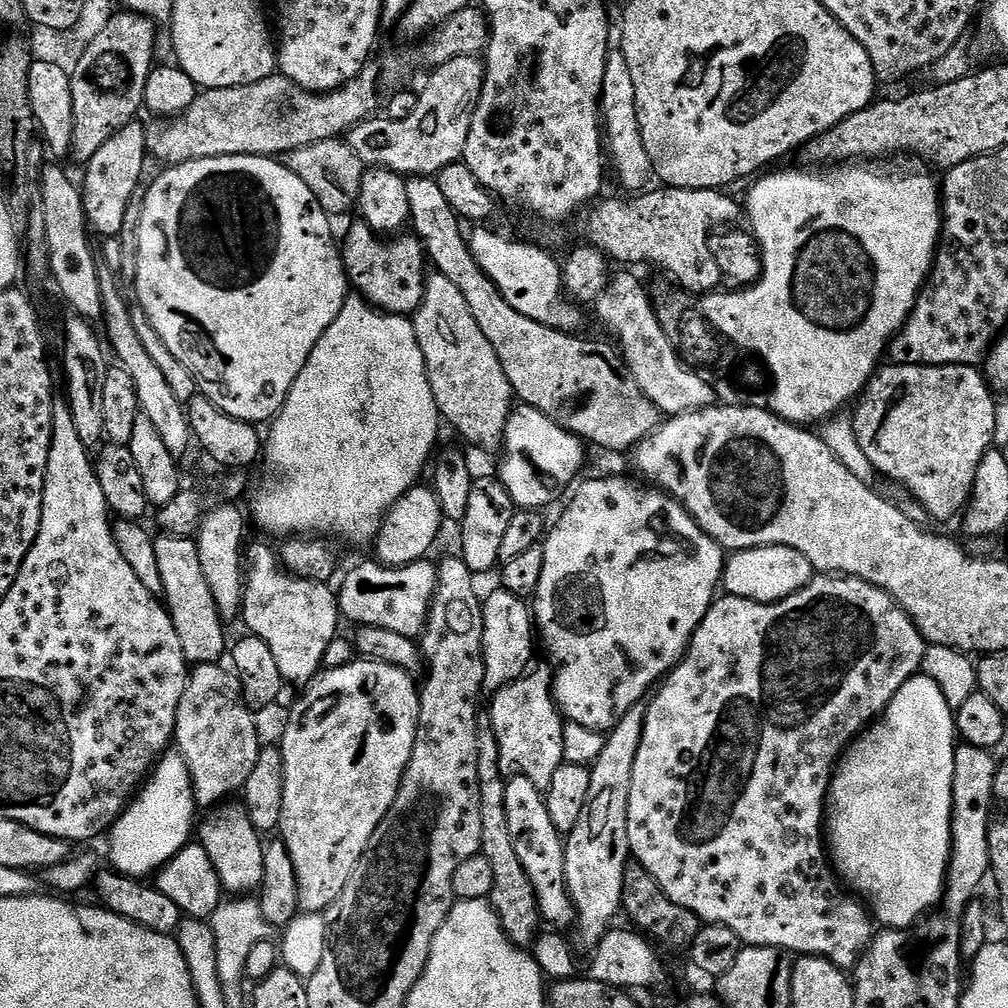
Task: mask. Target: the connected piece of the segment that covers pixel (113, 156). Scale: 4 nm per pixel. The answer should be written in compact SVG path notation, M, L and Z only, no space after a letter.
M133 122L127 124L127 126L124 127L121 132L115 132L106 142L106 146L102 146L102 150L98 150L98 152L86 162L85 168L88 169L86 169L84 172L84 184L82 183L82 205L84 208L84 219L89 229L91 229L95 235L97 232L97 234L100 236L112 236L112 238L119 237L120 231L122 230L122 222L126 218L126 206L130 202L130 198L134 195L137 195L138 189L136 189L136 187L138 187L140 184L140 175L142 175L144 172L144 160L146 161L146 132L143 127L140 129L138 125L139 123Z

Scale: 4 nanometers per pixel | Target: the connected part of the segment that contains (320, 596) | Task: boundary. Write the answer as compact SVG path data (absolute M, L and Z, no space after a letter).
M264 544L254 545L249 552L247 549L246 564L246 583L242 588L242 621L268 647L276 663L275 675L281 681L307 685L321 671L327 646L338 636L338 604L333 589L331 592L329 585L324 582L316 583L285 574L278 567L277 553L275 556Z

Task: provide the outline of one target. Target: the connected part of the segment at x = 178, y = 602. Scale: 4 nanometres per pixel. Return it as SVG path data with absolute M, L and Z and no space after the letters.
M157 535L154 540L154 558L158 558L158 592L164 595L164 604L168 607L166 616L179 655L184 655L192 666L219 661L220 651L224 648L224 634L220 630L222 618L202 578L193 541L183 536Z

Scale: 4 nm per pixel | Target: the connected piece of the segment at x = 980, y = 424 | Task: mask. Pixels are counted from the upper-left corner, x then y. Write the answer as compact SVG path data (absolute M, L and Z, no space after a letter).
M909 364L887 367L881 367L873 375L855 401L856 416L853 415L851 421L858 446L862 446L877 477L884 479L885 476L901 484L934 519L952 520L955 516L957 519L972 497L972 486L982 458L993 447L997 401L992 400L993 393L986 385L985 377L967 364L938 368Z

